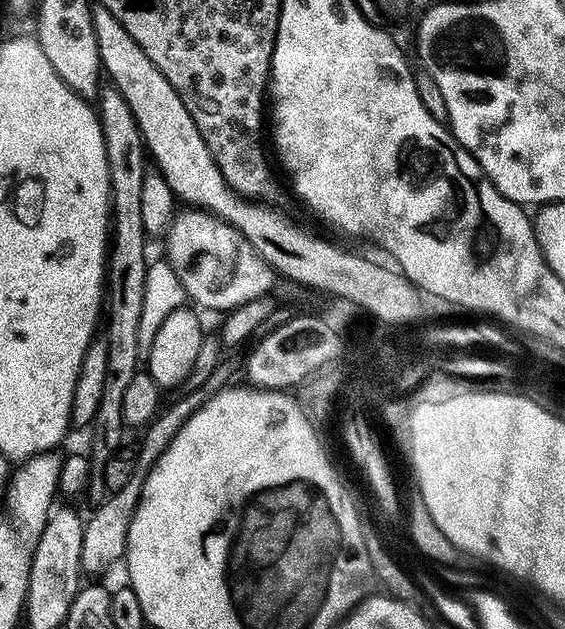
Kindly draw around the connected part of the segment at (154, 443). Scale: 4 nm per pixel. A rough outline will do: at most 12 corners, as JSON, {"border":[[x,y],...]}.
{"border":[[221,360],[145,427],[131,476],[85,521],[81,571],[125,557],[154,464],[186,420],[233,381]]}

